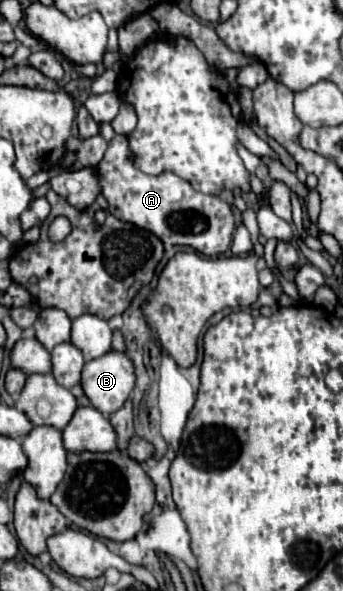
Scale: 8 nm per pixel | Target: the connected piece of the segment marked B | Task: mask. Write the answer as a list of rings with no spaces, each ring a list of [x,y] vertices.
[[[110,351],[86,363],[80,385],[90,403],[98,407],[98,411],[102,411],[104,415],[110,415],[120,409],[134,391],[134,363],[128,353]]]

